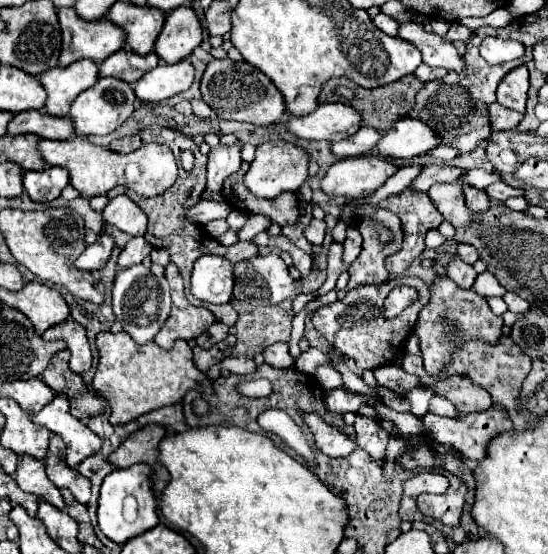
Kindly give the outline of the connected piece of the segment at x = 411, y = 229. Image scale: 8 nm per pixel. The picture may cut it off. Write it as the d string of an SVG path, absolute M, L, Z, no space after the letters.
M405 189L403 193L399 193L399 195L391 195L389 199L381 201L381 203L375 205L375 207L371 207L371 205L361 205L361 207L355 211L355 217L359 219L361 215L369 215L369 213L373 213L373 211L379 209L379 207L391 209L391 211L401 219L404 235L402 249L397 253L390 255L385 260L386 269L391 275L401 275L401 273L410 266L413 259L417 259L417 257L423 253L427 231L439 227L439 223L443 221L443 215L441 215L441 213L435 209L435 205L429 201L429 195L427 195L427 193L417 193L417 191L411 191L411 189Z

